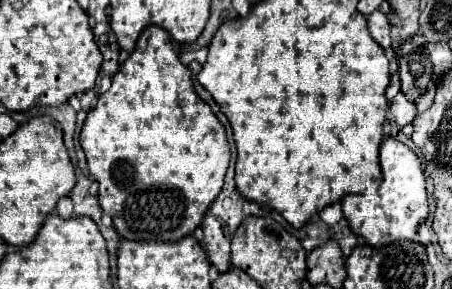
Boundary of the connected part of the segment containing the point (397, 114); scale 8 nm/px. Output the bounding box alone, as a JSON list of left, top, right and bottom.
[390,93,416,129]

